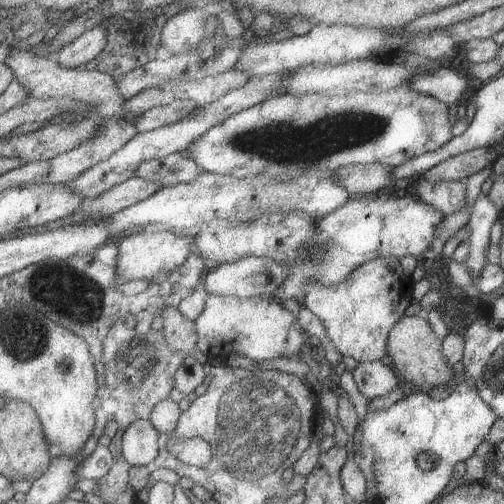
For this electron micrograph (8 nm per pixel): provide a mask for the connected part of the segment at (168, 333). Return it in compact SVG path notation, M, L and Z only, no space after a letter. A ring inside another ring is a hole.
M165 307L160 312L164 341L175 352L191 355L196 344L197 333L194 321L185 318L177 307Z

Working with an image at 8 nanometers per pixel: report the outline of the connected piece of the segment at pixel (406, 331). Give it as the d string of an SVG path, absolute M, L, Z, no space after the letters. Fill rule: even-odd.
M422 315L400 318L390 328L386 342L386 353L391 357L393 366L395 366L395 372L403 380L411 382L413 385L422 386L425 390L438 387L439 385L444 387L452 387L454 385L453 370L442 353L442 340L435 336L433 331L431 331L431 326L429 326Z

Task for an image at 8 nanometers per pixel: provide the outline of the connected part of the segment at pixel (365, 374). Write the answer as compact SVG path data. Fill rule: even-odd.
M380 361L360 362L351 373L358 391L367 400L383 396L391 390L399 390L393 370Z

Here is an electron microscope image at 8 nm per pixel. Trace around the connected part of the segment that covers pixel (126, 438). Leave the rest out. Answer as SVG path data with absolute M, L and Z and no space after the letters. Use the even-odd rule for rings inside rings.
M134 420L127 426L121 440L123 458L130 466L151 462L158 453L158 432L150 420Z

